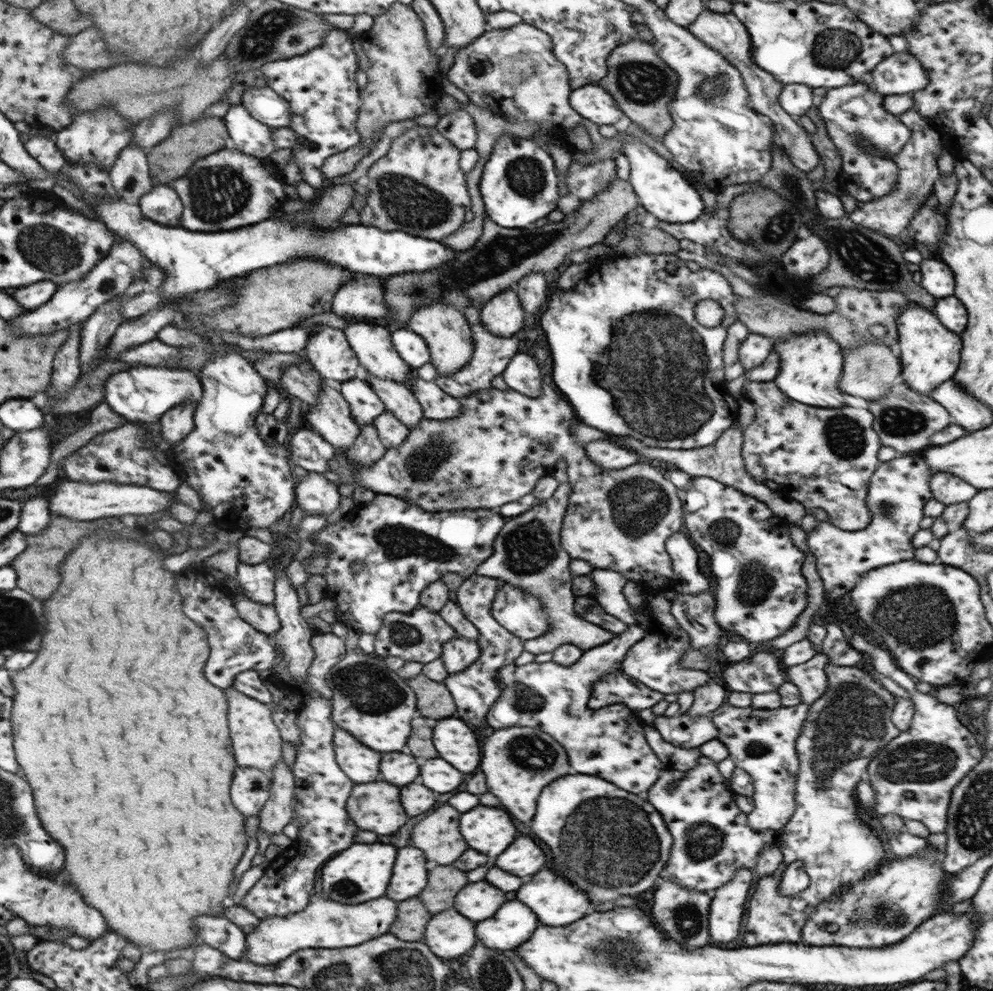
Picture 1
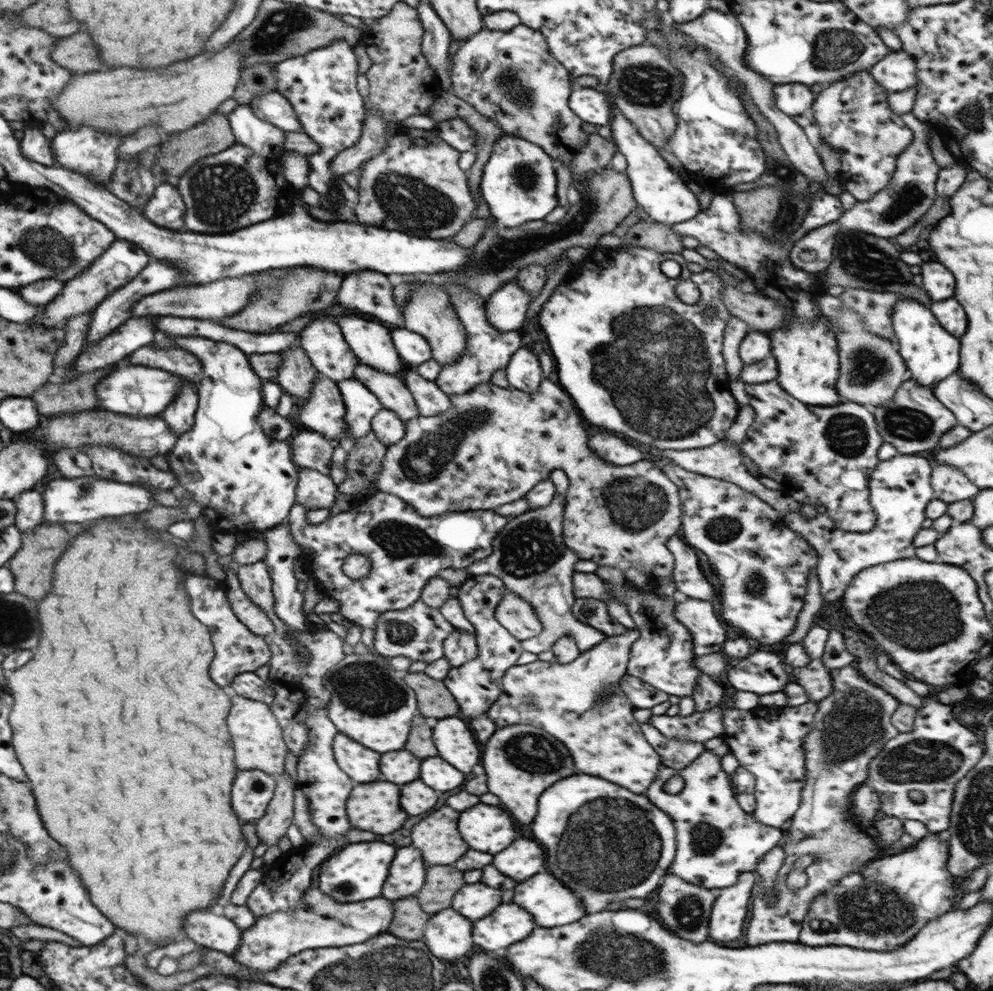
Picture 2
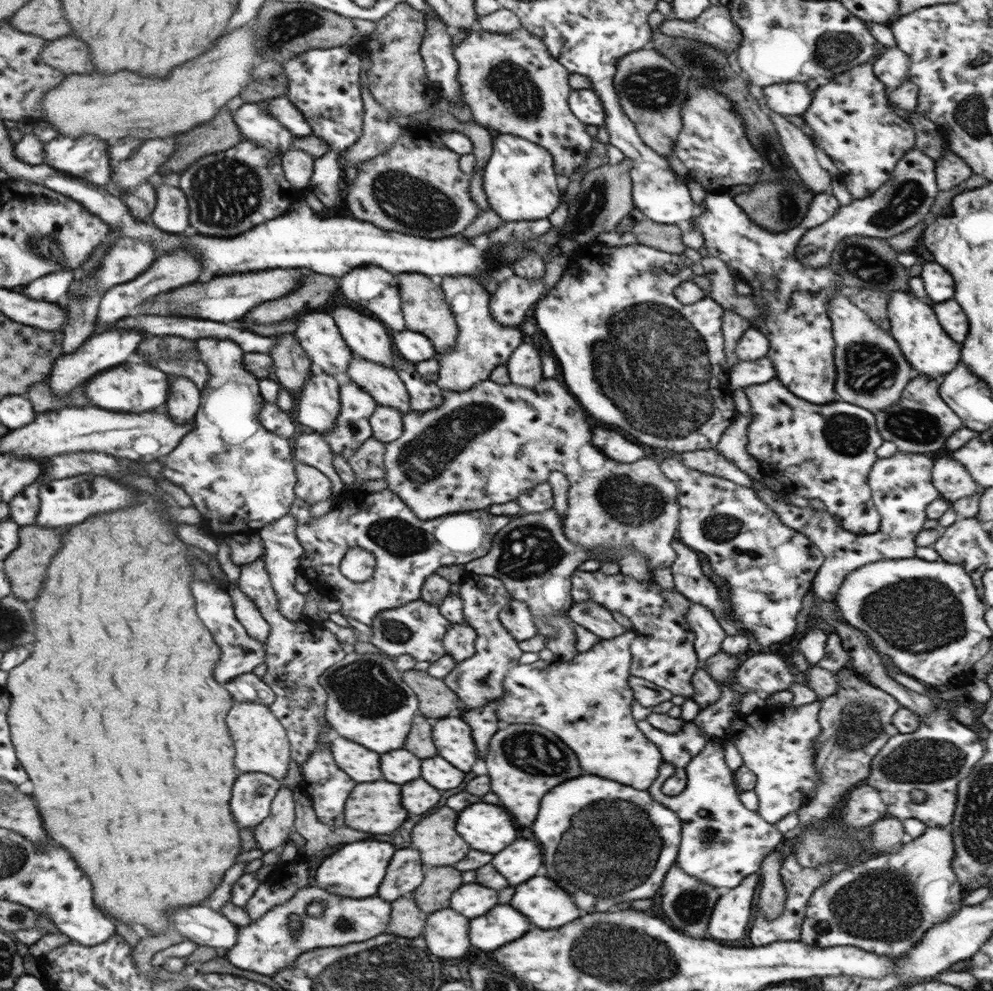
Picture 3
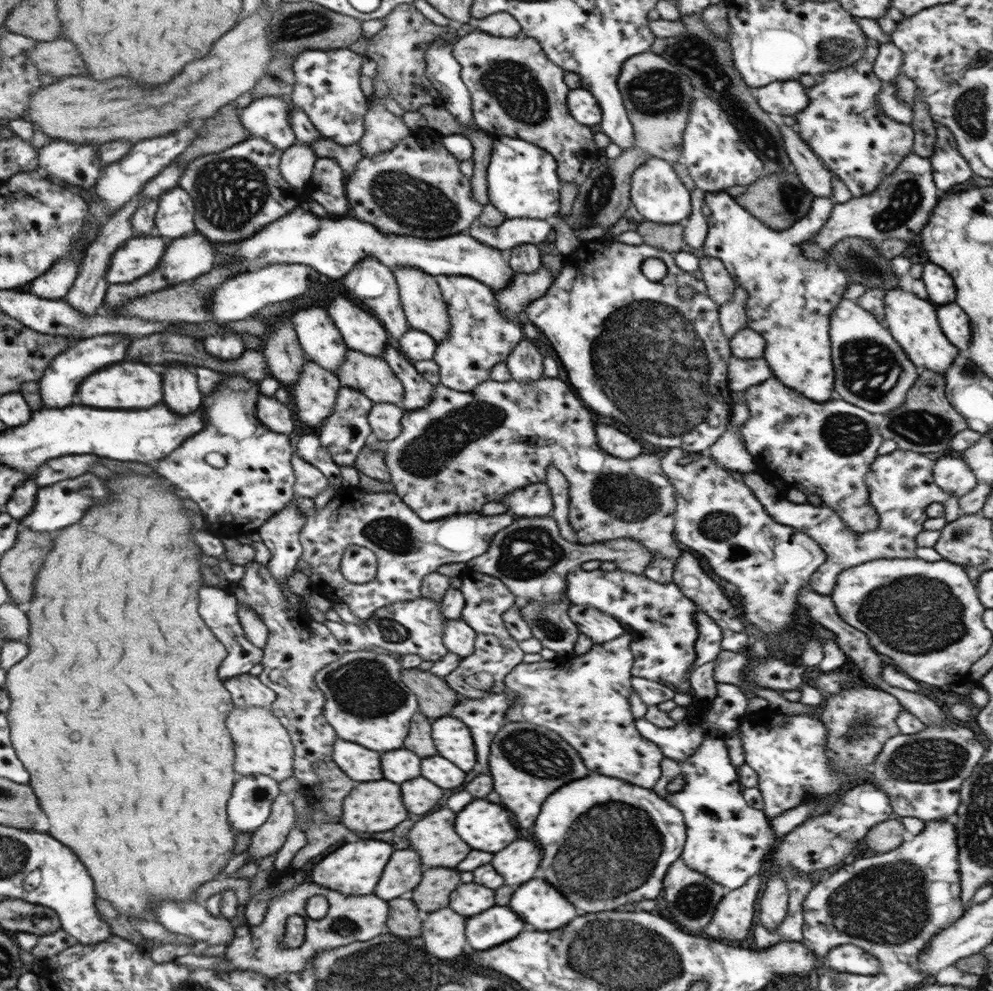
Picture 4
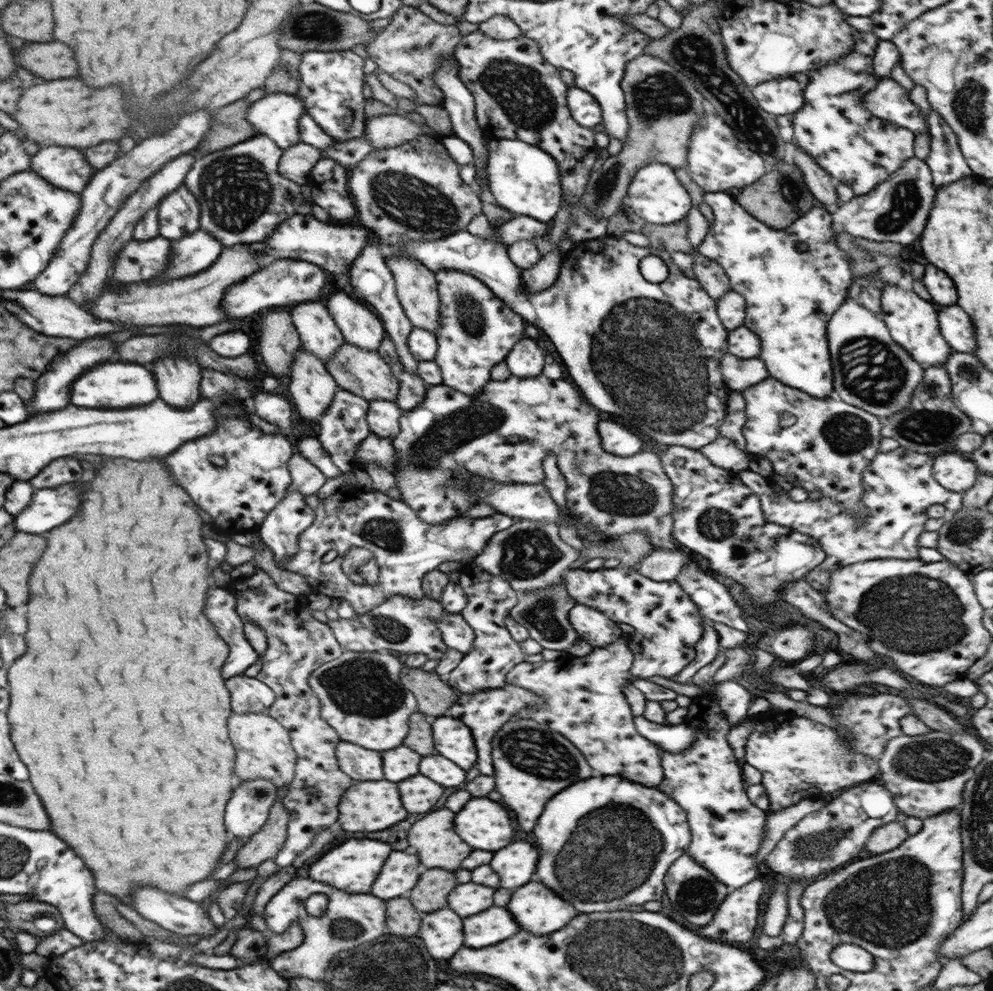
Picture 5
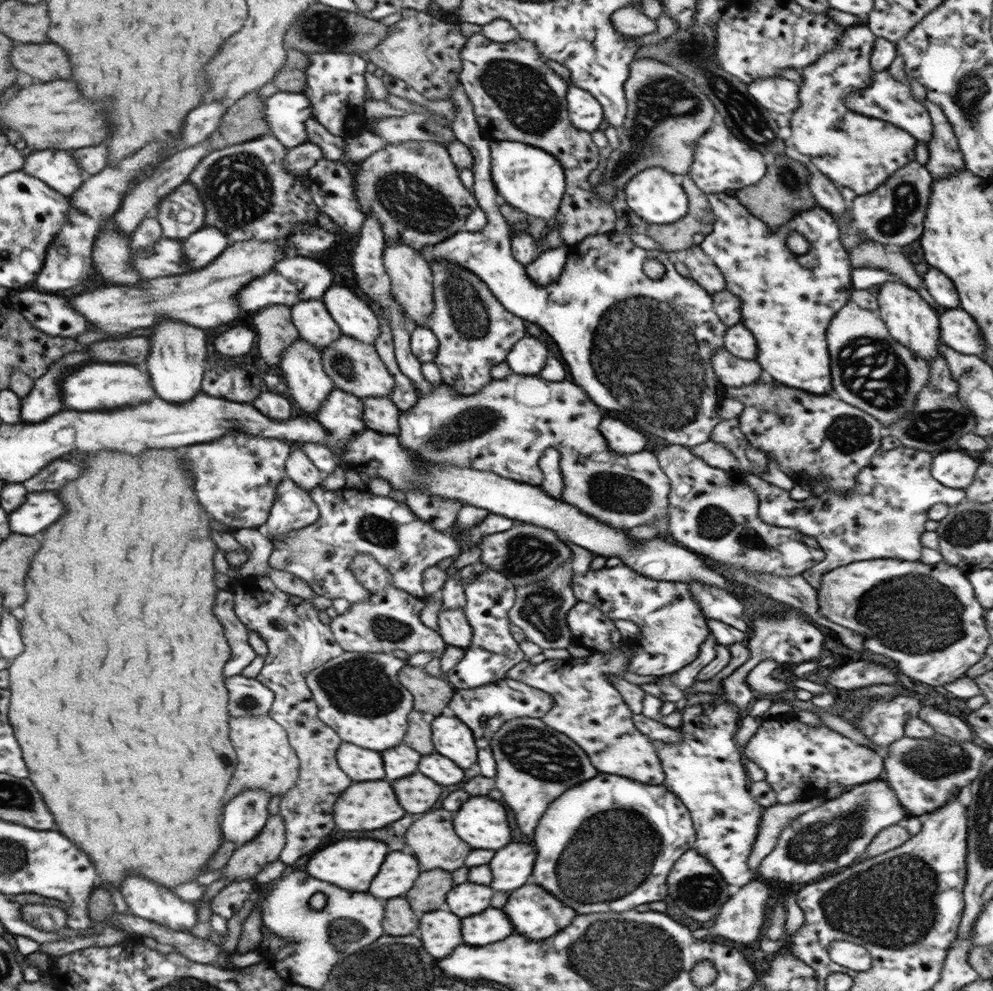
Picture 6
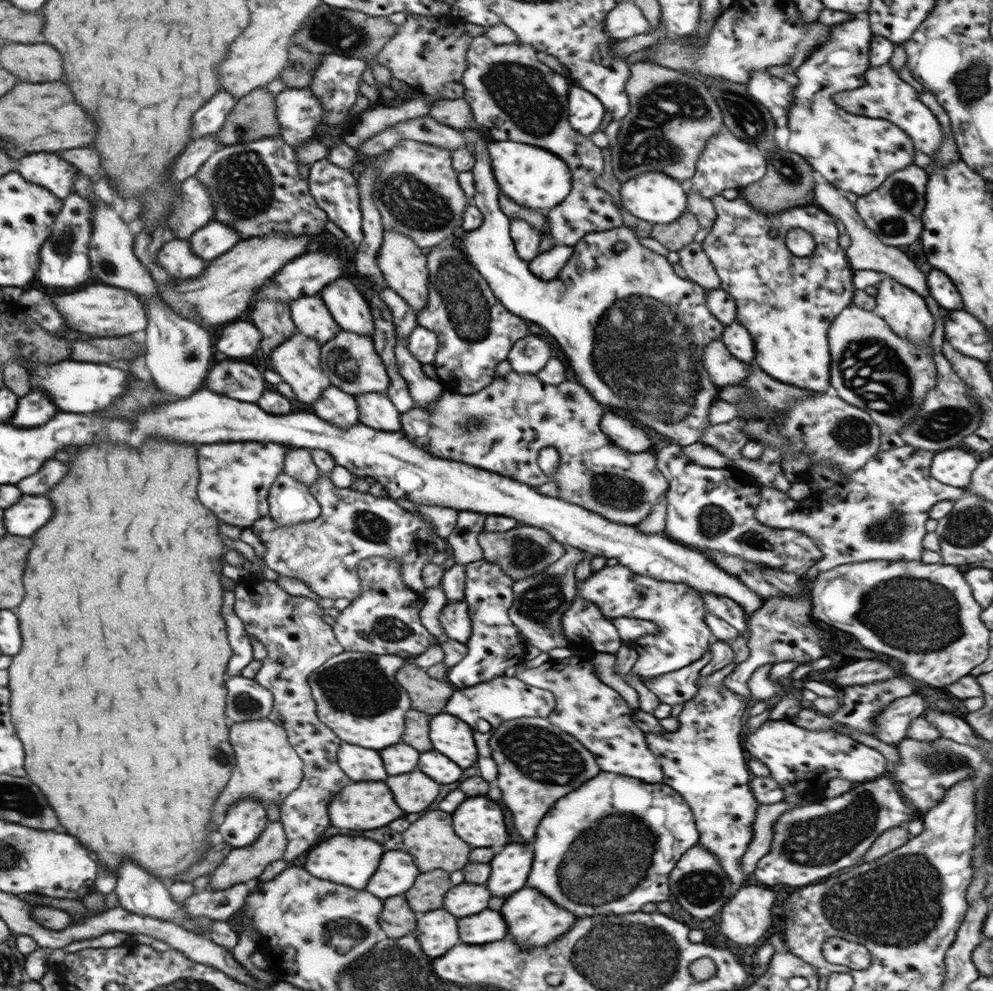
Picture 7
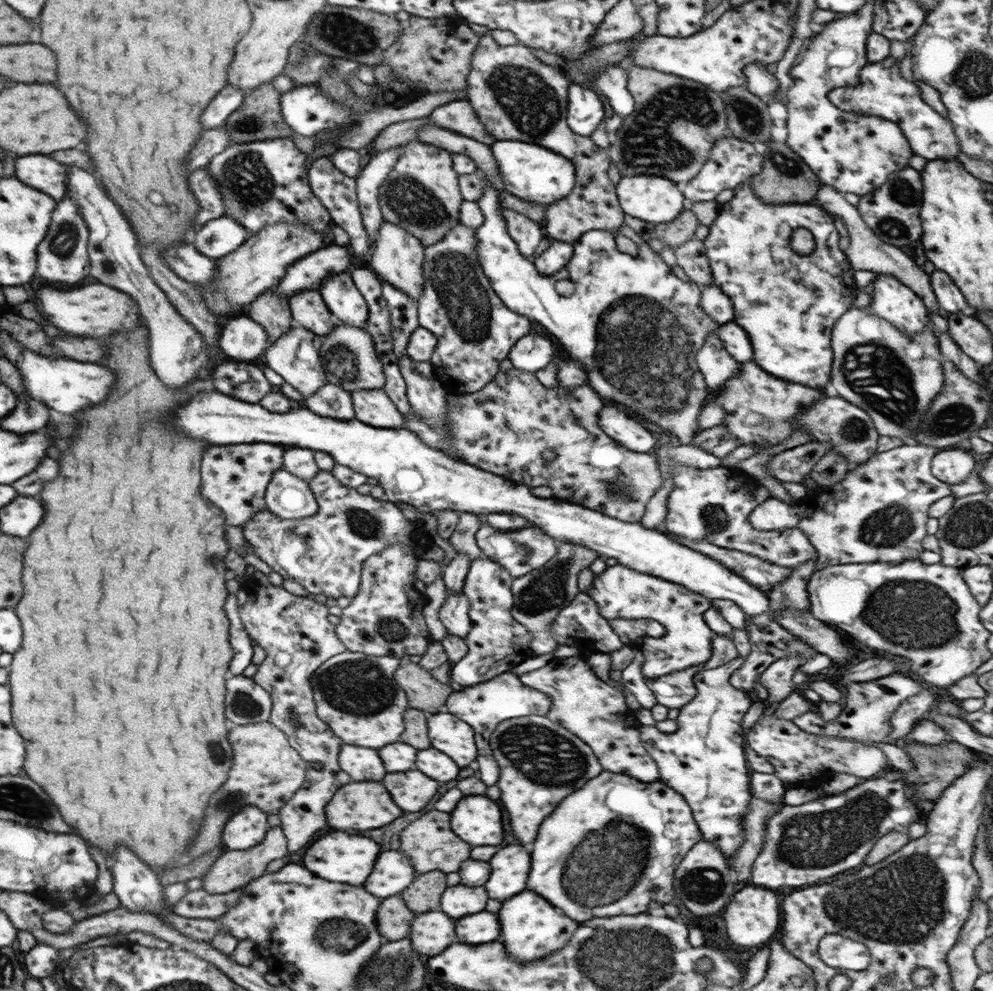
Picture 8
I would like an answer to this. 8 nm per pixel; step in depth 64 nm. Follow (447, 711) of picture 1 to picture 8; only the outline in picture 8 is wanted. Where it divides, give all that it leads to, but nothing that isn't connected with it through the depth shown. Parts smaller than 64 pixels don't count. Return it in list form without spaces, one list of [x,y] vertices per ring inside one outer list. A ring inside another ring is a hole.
[[[410,656],[399,658],[393,678],[397,686],[407,694],[409,706],[427,711],[429,714],[440,712],[446,698],[454,689],[453,685],[441,684],[435,680]]]

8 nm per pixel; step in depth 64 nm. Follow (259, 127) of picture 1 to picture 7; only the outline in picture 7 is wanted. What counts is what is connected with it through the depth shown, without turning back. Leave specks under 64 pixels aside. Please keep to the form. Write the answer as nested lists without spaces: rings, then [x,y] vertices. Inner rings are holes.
[[[308,87],[286,88],[277,93],[273,98],[273,108],[279,123],[278,138],[291,147],[312,140],[313,128],[323,124],[323,105]]]

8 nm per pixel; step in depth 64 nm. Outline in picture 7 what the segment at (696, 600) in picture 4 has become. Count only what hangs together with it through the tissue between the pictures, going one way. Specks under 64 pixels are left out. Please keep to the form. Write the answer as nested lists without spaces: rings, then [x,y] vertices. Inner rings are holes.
[[[697,592],[703,605],[705,605],[705,613],[711,613],[717,616],[727,624],[731,625],[739,634],[745,634],[746,620],[745,613],[737,602],[733,602],[730,598],[723,596],[715,596],[715,594],[705,594],[705,592]]]

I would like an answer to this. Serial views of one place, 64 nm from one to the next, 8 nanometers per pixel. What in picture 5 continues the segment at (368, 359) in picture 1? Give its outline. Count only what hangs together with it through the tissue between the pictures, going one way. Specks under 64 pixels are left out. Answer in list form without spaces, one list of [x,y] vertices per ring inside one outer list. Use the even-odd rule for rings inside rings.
[[[333,290],[325,300],[325,308],[344,341],[359,348],[377,350],[385,332],[369,307],[357,303],[344,291]]]

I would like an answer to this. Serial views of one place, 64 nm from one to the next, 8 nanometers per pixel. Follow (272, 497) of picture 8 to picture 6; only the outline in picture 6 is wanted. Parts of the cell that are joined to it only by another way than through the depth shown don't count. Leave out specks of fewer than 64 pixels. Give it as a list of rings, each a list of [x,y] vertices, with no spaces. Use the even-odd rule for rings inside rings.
[[[289,478],[279,481],[274,494],[265,528],[270,542],[281,539],[287,531],[308,527],[317,520],[317,505],[305,490],[297,487]]]

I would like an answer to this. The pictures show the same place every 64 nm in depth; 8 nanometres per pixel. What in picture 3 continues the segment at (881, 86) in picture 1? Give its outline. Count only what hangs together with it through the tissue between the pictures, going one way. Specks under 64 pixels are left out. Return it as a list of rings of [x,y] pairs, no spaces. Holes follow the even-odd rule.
[[[883,47],[883,53],[873,60],[872,73],[888,90],[895,89],[907,79],[909,58],[895,47]]]

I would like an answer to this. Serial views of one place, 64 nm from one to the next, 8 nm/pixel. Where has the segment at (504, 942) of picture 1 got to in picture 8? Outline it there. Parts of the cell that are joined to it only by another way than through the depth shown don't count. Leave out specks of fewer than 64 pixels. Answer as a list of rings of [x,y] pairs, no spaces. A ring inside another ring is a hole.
[[[477,912],[473,916],[459,918],[455,922],[455,938],[457,942],[489,942],[499,936],[499,924],[493,914],[489,912]]]

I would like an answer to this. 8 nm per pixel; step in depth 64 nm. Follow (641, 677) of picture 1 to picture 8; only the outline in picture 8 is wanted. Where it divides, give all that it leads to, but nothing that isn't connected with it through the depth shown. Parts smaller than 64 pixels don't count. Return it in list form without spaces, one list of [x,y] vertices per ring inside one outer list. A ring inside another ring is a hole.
[[[619,563],[605,568],[599,576],[595,576],[585,594],[593,599],[599,616],[606,619],[649,619],[663,626],[661,637],[641,636],[629,643],[641,651],[641,674],[645,679],[662,678],[709,660],[711,640],[716,634],[704,621],[704,612],[711,606],[708,598],[680,584],[631,570]]]

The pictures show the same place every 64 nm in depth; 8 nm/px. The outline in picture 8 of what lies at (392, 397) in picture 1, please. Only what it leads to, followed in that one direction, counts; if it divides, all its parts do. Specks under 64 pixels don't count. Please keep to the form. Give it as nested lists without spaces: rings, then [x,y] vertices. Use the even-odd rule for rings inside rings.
[[[335,322],[335,327],[329,331],[329,334],[322,336],[319,353],[321,369],[326,376],[327,383],[335,384],[347,392],[384,386],[382,365],[374,352],[374,344],[367,331]]]

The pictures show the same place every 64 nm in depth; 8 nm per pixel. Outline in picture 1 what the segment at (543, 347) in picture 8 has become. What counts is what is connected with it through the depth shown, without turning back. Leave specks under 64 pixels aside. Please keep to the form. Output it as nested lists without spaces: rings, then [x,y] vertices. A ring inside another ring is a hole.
[[[516,353],[500,375],[509,389],[534,398],[541,393],[542,376],[539,371],[533,356]]]

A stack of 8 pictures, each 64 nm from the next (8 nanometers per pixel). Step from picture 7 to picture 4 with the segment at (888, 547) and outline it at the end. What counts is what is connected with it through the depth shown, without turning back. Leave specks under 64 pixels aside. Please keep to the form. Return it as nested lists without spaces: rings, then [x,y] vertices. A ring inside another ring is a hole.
[[[895,449],[888,454],[877,455],[865,473],[868,502],[877,514],[877,527],[863,533],[856,533],[847,528],[837,513],[823,502],[820,506],[812,506],[807,502],[804,504],[788,502],[783,495],[784,489],[765,482],[761,471],[743,473],[741,482],[751,490],[773,520],[805,533],[819,545],[825,553],[825,560],[809,575],[808,586],[813,592],[829,595],[835,585],[835,575],[849,567],[879,558],[915,558],[915,536],[922,531],[922,524],[926,519],[924,510],[929,504],[933,502],[942,504],[945,522],[959,516],[958,498],[946,494],[933,483],[931,474],[933,463],[934,456],[915,454],[906,450]]]

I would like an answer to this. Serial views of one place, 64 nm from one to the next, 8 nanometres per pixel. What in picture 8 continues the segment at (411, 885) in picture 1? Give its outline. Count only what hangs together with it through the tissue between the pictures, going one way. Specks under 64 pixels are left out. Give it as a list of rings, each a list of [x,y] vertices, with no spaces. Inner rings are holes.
[[[395,850],[381,852],[371,868],[371,874],[365,878],[365,892],[377,898],[387,898],[401,892],[411,882],[411,866],[405,856]]]

